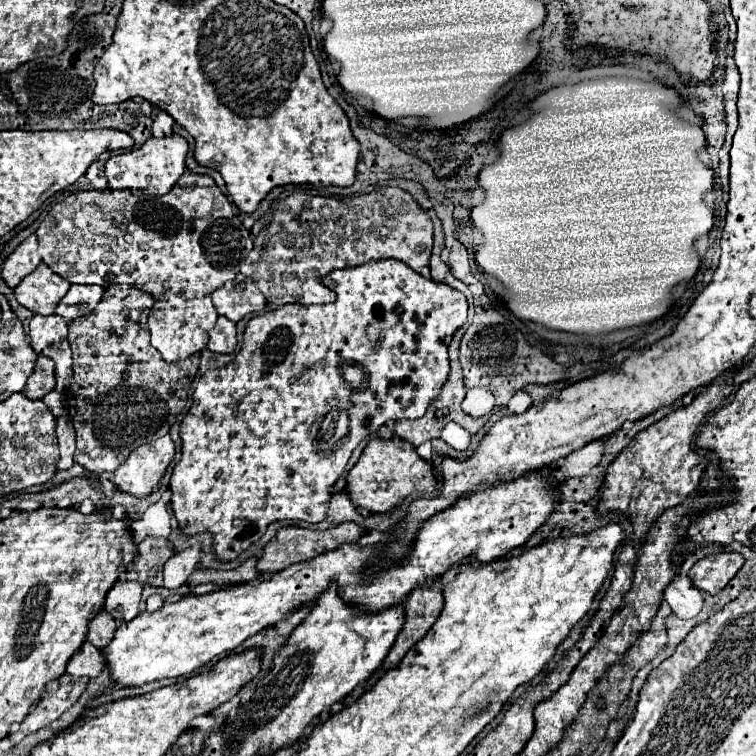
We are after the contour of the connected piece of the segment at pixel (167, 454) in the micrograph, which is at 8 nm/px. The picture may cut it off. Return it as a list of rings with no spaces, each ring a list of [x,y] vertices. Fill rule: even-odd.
[[[171,435],[159,437],[153,443],[145,443],[135,449],[127,461],[113,473],[117,489],[127,491],[135,497],[149,495],[161,481],[169,461],[175,455],[175,443]]]

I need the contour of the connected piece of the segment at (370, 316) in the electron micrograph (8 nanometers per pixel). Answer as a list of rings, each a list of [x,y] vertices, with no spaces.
[[[369,261],[365,265],[353,267],[353,269],[337,269],[329,273],[329,277],[323,277],[323,283],[337,293],[337,299],[333,303],[325,305],[301,305],[301,303],[289,303],[283,307],[277,307],[273,311],[255,315],[249,319],[245,333],[243,333],[243,345],[235,359],[227,363],[225,367],[217,371],[207,371],[193,393],[193,405],[185,419],[181,421],[181,461],[173,467],[171,475],[171,507],[175,511],[175,517],[179,521],[179,527],[185,535],[195,535],[201,531],[209,531],[215,537],[215,555],[221,561],[235,559],[243,549],[247,549],[251,543],[263,537],[265,529],[273,521],[309,521],[319,523],[325,519],[327,501],[331,497],[331,487],[343,473],[353,449],[359,445],[363,437],[369,433],[375,433],[383,423],[389,419],[417,419],[423,417],[429,403],[437,397],[441,391],[447,375],[449,375],[449,359],[447,359],[447,347],[451,343],[453,333],[467,321],[467,299],[461,291],[437,283],[433,279],[423,277],[421,273],[409,269],[403,261]]]

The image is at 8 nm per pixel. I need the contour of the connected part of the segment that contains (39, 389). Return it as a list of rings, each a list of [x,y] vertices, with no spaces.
[[[39,355],[35,361],[35,371],[29,377],[23,393],[31,399],[41,399],[47,391],[55,387],[55,373],[53,373],[53,361],[49,357]]]

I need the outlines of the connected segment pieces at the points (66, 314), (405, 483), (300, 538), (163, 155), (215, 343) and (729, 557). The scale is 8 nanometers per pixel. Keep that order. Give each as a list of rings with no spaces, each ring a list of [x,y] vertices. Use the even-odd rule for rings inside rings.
[[[71,285],[67,295],[57,305],[55,313],[61,315],[65,321],[73,321],[81,315],[91,313],[101,301],[103,293],[105,293],[105,287],[101,285]]]
[[[371,439],[347,475],[347,495],[353,505],[369,509],[373,513],[389,513],[405,497],[433,493],[435,487],[437,481],[433,477],[431,463],[421,459],[415,453],[415,447],[405,439]]]
[[[341,523],[333,529],[325,529],[325,531],[313,531],[313,529],[305,529],[305,527],[297,527],[297,525],[289,525],[289,527],[281,527],[277,531],[277,535],[263,547],[263,555],[257,563],[257,569],[261,573],[275,573],[275,571],[283,571],[285,567],[299,563],[299,561],[309,561],[315,555],[321,555],[325,551],[337,549],[343,543],[357,543],[367,531],[361,529],[357,523]]]
[[[173,133],[161,139],[149,137],[141,147],[133,149],[131,153],[115,155],[105,163],[105,177],[109,181],[109,189],[131,189],[133,193],[165,195],[183,175],[185,155],[187,155],[187,141],[181,135]]]
[[[219,317],[215,327],[209,331],[209,345],[207,347],[215,353],[233,353],[237,347],[235,323],[229,321],[227,317]]]
[[[711,553],[699,559],[687,573],[691,583],[703,593],[717,595],[741,569],[743,557],[739,553]]]

